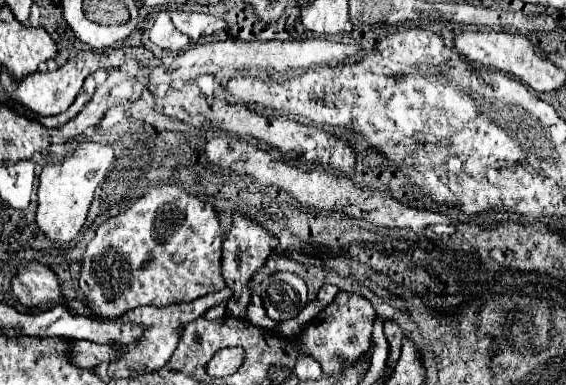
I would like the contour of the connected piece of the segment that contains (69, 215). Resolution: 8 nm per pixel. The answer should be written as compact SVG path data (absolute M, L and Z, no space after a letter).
M83 140L73 152L69 152L57 164L45 164L39 174L39 206L37 206L37 224L39 228L57 242L71 242L77 238L89 204L93 202L95 188L107 172L107 152L113 152L111 146L103 146L91 140Z

